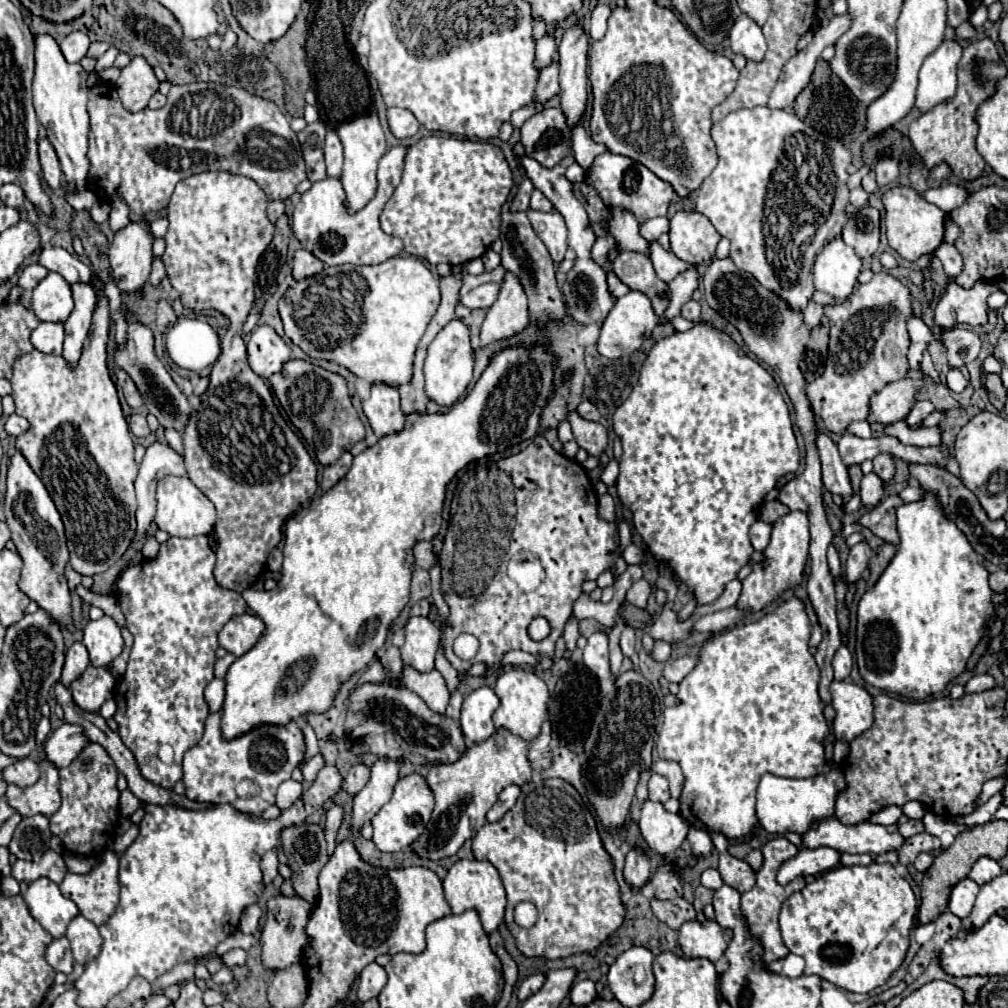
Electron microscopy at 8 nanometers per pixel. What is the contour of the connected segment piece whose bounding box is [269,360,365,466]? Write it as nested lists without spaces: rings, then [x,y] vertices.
[[[289,360],[283,366],[283,372],[269,378],[269,384],[289,420],[301,432],[315,458],[323,466],[335,464],[343,452],[347,452],[355,442],[365,438],[365,428],[357,412],[353,410],[347,382],[339,374],[327,372],[321,366],[313,366],[305,360]]]

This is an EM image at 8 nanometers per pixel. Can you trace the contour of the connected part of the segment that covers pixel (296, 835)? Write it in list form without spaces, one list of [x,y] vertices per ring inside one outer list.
[[[317,824],[287,828],[281,834],[281,848],[291,860],[287,866],[293,872],[291,882],[295,894],[307,902],[313,902],[317,898],[317,876],[329,860],[323,828]]]

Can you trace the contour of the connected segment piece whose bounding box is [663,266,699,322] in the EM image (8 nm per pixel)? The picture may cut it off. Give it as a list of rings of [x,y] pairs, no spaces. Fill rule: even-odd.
[[[693,266],[669,282],[671,298],[669,298],[669,306],[665,310],[665,316],[663,316],[667,322],[671,322],[675,316],[681,314],[681,306],[691,300],[693,292],[697,288],[697,280],[699,280],[699,272],[697,272],[697,266]]]

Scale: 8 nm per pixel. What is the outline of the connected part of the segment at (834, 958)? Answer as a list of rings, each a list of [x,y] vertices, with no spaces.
[[[891,864],[869,866],[837,866],[825,874],[819,874],[815,882],[803,890],[793,892],[781,906],[779,924],[783,942],[789,952],[803,956],[807,966],[805,974],[817,974],[819,978],[845,988],[849,992],[871,992],[887,982],[887,978],[903,962],[909,946],[909,930],[917,914],[917,900],[911,886],[901,878]]]

